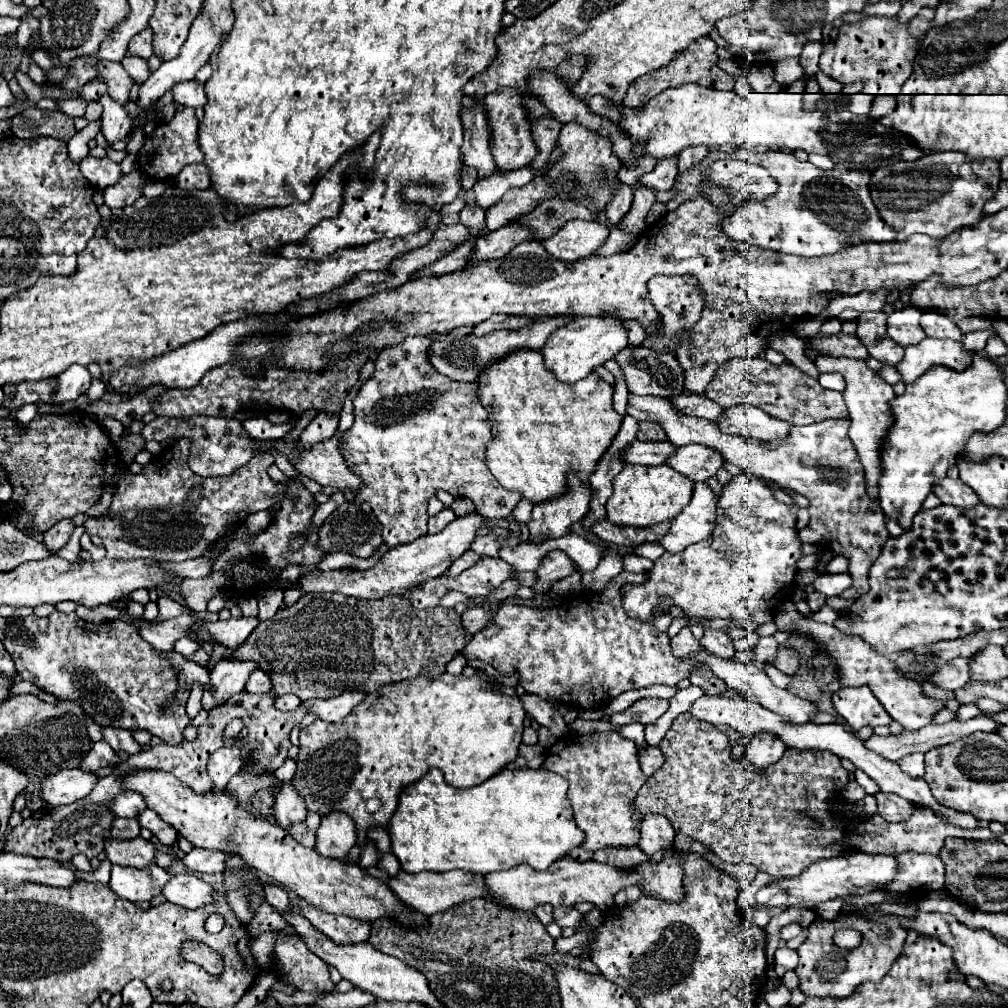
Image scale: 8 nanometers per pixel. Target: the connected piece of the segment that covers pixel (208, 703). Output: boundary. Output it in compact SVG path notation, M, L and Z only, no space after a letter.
M220 660L210 672L210 688L202 694L202 708L212 710L224 704L230 696L242 692L252 670L256 670L256 664L252 662Z

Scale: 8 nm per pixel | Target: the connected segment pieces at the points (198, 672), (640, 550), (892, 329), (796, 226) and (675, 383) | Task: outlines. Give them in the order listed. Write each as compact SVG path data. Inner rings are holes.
M172 652L172 654L166 654L170 658L170 662L174 664L174 668L178 668L178 680L184 682L184 688L190 690L192 682L200 682L202 688L208 688L208 670L206 668L200 668L198 664L194 662L186 662L180 654Z
M640 544L634 552L636 552L638 556L644 556L644 558L650 558L650 560L656 560L664 550L658 548L658 544Z
M912 306L894 310L886 320L888 336L904 348L910 344L920 344L920 340L926 338L924 330L920 328L920 316L922 316L922 312Z
M750 150L728 152L710 152L702 162L694 164L690 170L676 176L676 196L666 202L668 210L676 210L688 198L696 196L702 182L702 172L716 160L724 158L748 158L762 168L766 168L778 182L778 192L772 194L766 202L744 202L730 216L722 218L718 228L732 240L746 242L748 246L758 246L764 250L778 250L798 256L826 256L836 254L840 248L848 248L860 242L892 242L896 232L884 224L876 206L870 200L870 172L866 170L846 170L836 166L826 172L816 168L810 162L800 162L794 154L786 152L764 152L752 154Z
M626 346L622 352L618 352L614 356L614 360L618 362L628 392L630 394L638 394L638 396L660 396L660 398L672 398L678 396L684 388L684 372L680 370L676 358L672 354L656 354L648 348L642 346Z

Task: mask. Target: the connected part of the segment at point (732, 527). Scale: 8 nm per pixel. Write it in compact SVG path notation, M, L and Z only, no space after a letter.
M746 472L734 476L730 484L724 486L722 496L718 500L716 510L716 526L712 532L712 538L702 540L698 544L690 544L684 548L682 554L662 554L654 568L648 572L648 582L642 586L624 584L622 586L622 608L624 612L634 620L648 620L654 612L660 598L656 596L670 596L674 600L674 606L680 606L692 620L698 616L706 618L728 618L732 622L746 622L756 620L758 624L764 624L772 620L772 614L776 610L776 604L782 602L784 594L794 584L796 576L796 562L802 558L802 544L798 538L796 528L796 516L790 512L790 506L778 502L774 498L774 490L760 478L748 476Z

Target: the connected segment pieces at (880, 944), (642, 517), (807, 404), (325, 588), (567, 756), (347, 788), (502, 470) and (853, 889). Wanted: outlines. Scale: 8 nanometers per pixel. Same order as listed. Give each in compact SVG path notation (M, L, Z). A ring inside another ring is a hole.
M838 916L834 920L822 920L816 918L810 924L810 934L806 942L798 948L800 962L796 966L796 974L800 980L800 990L804 996L834 996L834 998L844 998L854 992L856 986L862 982L878 982L882 980L890 966L896 962L896 958L902 954L904 940L906 940L904 928L896 924L896 920L884 920L884 924L868 924L868 920L860 920L860 916ZM838 928L854 928L860 930L864 936L864 942L860 948L854 950L840 950L834 942L832 936Z
M624 466L612 480L614 492L606 502L606 520L620 526L654 526L664 520L674 520L690 502L694 482L680 476L670 466Z
M732 358L716 370L716 376L706 388L706 398L714 400L722 408L736 404L752 404L762 408L766 414L784 420L792 426L816 424L828 418L848 418L848 410L844 406L842 394L834 390L826 390L818 384L816 378L800 372L792 364L784 364L774 368L764 358Z
M472 512L464 518L456 518L440 534L434 534L434 536L426 534L420 540L400 544L396 548L388 548L380 556L380 560L368 570L356 570L356 572L344 574L342 568L340 568L340 570L334 570L334 572L322 572L318 576L302 576L302 578L298 578L296 586L304 594L340 592L340 594L346 594L346 596L356 596L356 598L366 598L366 600L380 600L380 598L390 596L390 594L400 596L406 590L410 590L412 586L418 586L422 582L430 580L430 578L436 578L436 576L444 574L452 566L452 562L456 558L460 558L470 548L470 542L476 538L476 530L482 528L484 522L486 522L486 518Z
M592 732L592 734L566 734L562 736L546 754L546 760L542 764L544 770L550 770L554 774L560 774L570 782L568 798L574 808L574 818L580 830L586 834L584 846L590 852L602 850L602 848L630 848L638 846L638 812L634 810L634 798L636 792L644 786L646 776L640 772L638 762L638 748L632 740L624 738L618 732Z
M436 676L436 678L412 678L380 688L380 692L368 694L342 722L314 720L306 730L300 732L300 754L296 762L296 774L292 784L306 800L308 810L318 810L322 816L330 810L346 812L358 828L358 844L362 846L360 868L370 868L378 862L376 846L366 838L370 826L386 828L396 800L406 782L418 780L430 768L440 768L446 782L456 788L478 786L484 780L498 774L506 764L518 756L522 742L526 712L520 698L496 692L486 686L480 676Z
M520 348L502 356L500 360L484 366L478 384L478 400L490 412L492 424L492 440L486 444L486 464L492 476L508 490L518 490L522 498L532 500L534 504L544 502L548 498L560 496L566 486L568 468L574 468L578 478L588 482L596 462L612 444L612 438L618 434L622 416L612 408L612 386L604 382L596 372L576 384L560 384L548 368L544 368L544 360L540 360L540 350Z
M854 852L846 856L836 856L828 860L820 860L812 866L808 866L800 876L780 880L780 884L768 884L756 892L756 904L766 906L766 902L778 892L784 890L788 892L790 904L806 902L810 906L838 898L838 896L858 896L858 894L868 894L874 890L884 888L892 878L898 874L898 862L894 856L884 856L884 854L864 854L864 852Z

